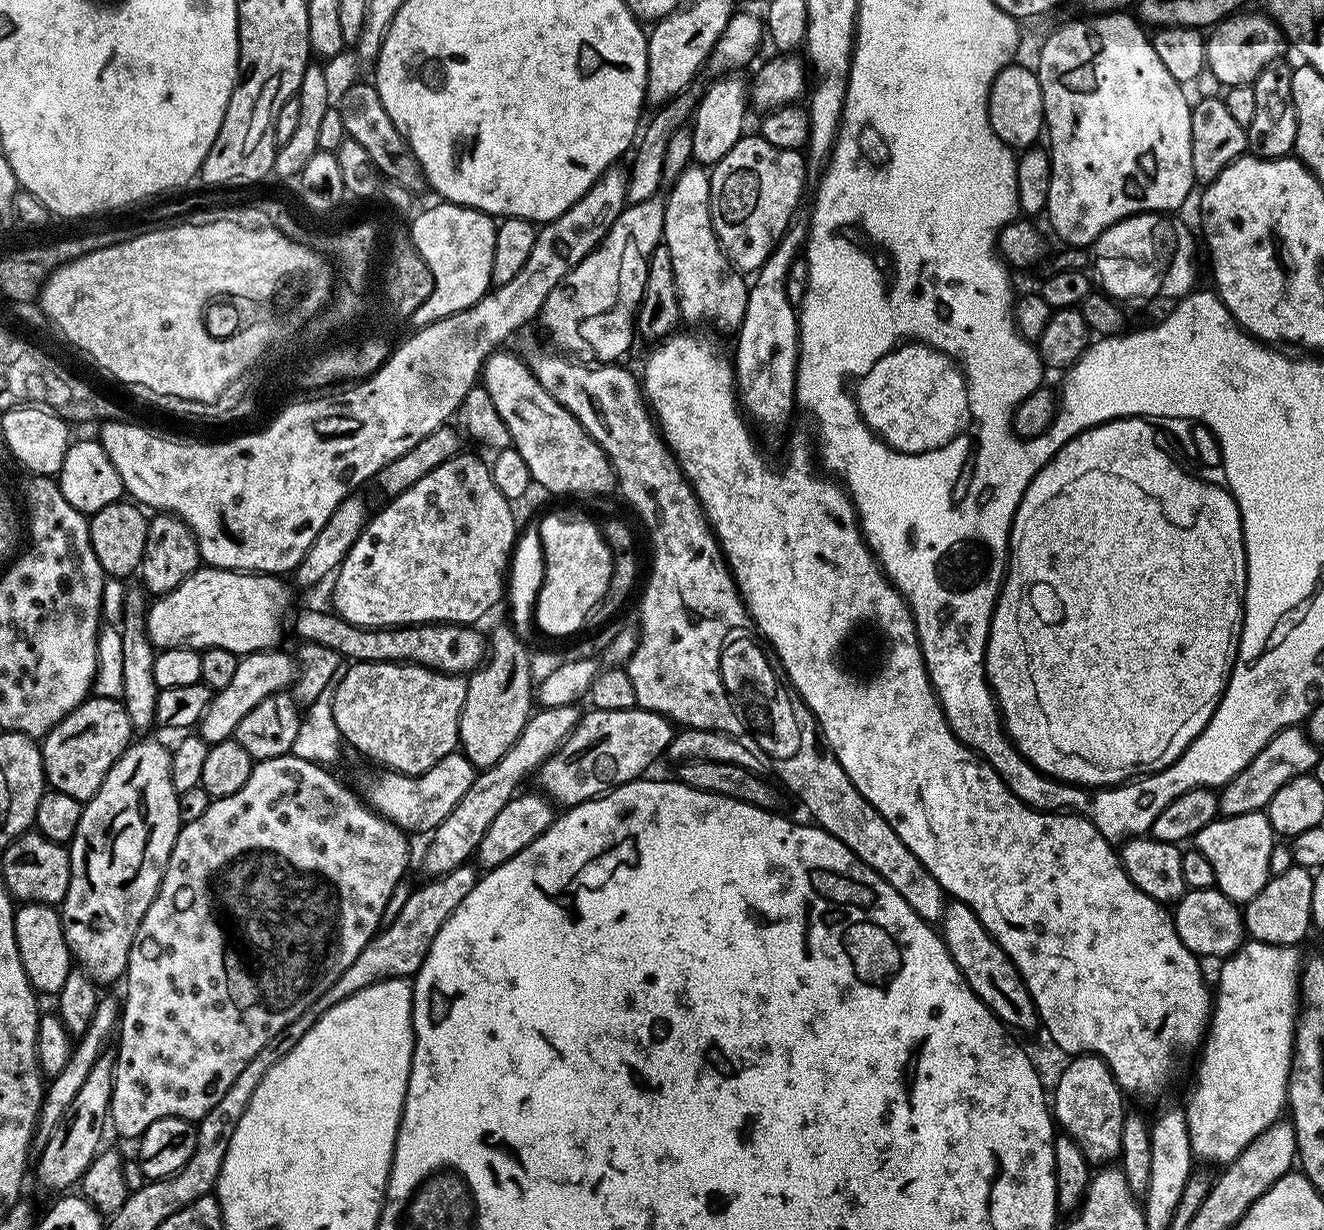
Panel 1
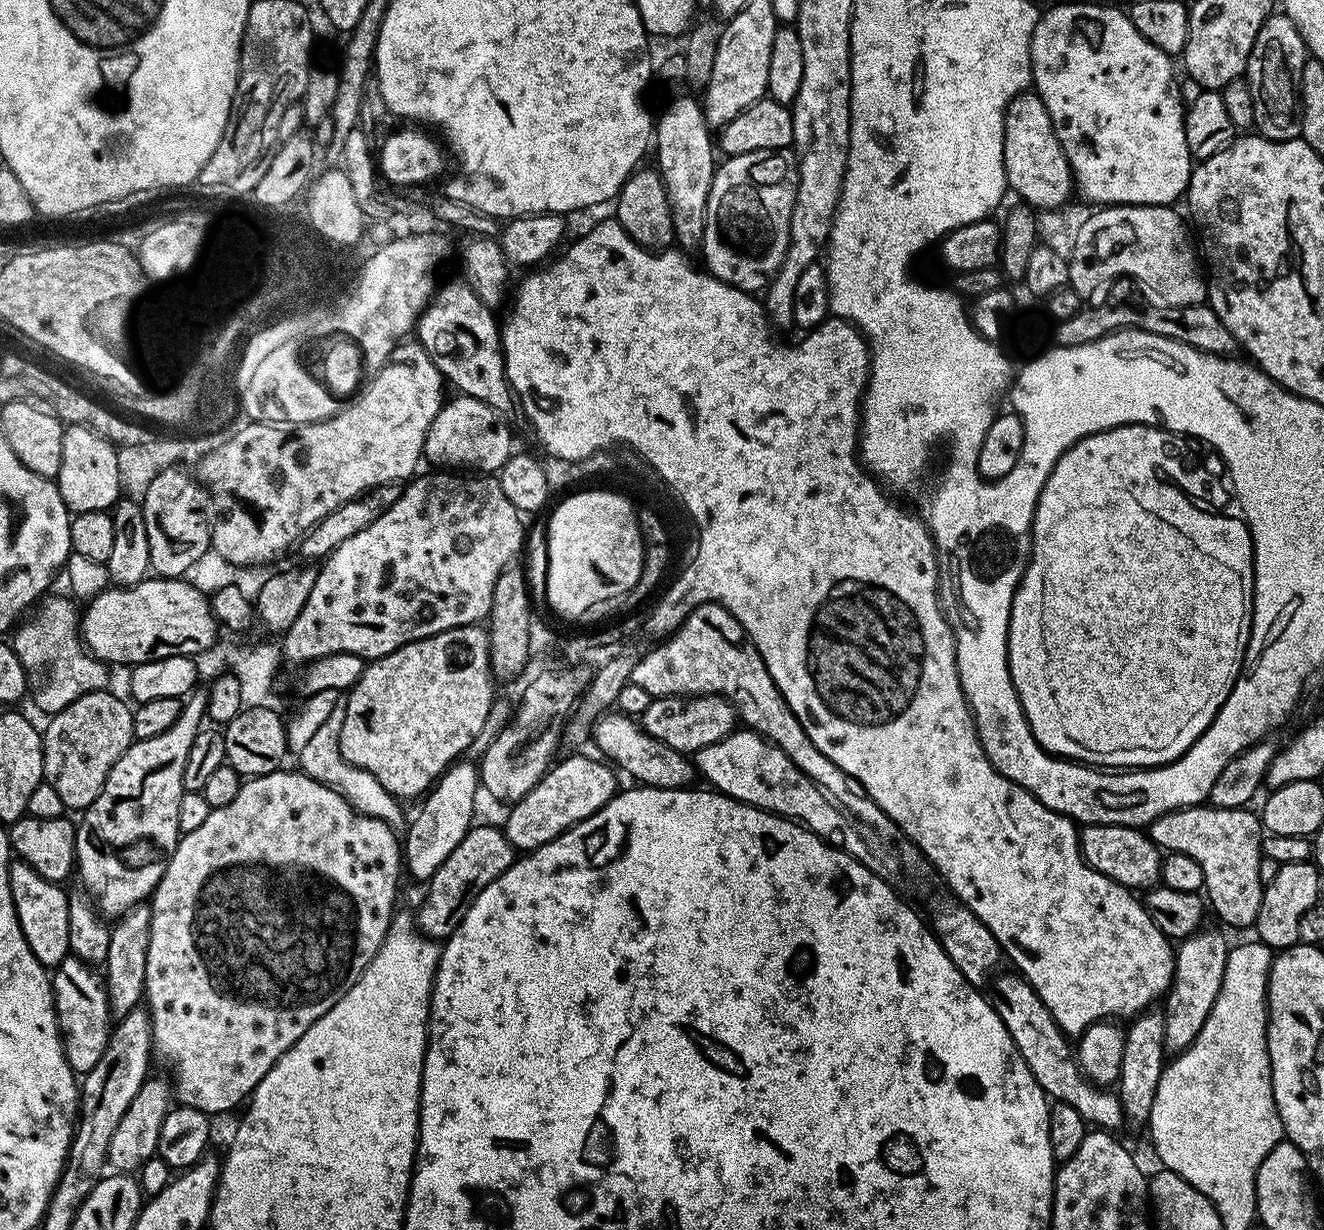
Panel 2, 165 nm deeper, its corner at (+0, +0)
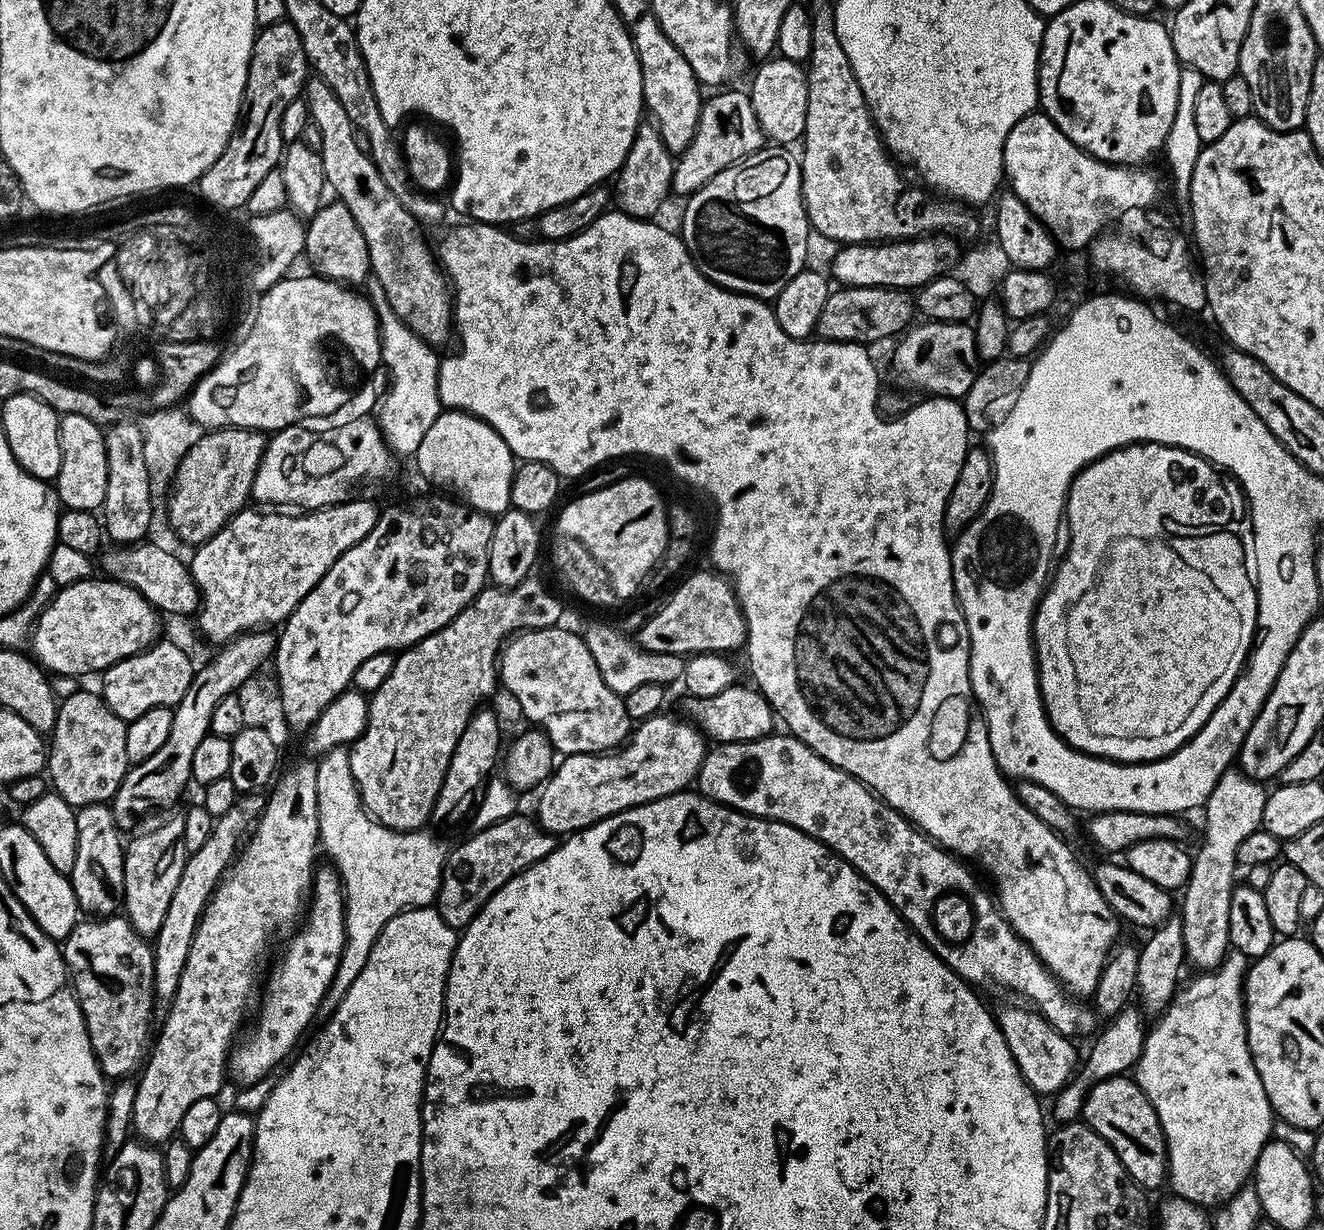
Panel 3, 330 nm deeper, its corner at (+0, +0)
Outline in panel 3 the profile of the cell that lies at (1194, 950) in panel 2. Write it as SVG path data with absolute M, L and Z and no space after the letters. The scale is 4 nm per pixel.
M1229 768L1219 776L1219 782L1204 805L1202 844L1193 855L1190 878L1182 890L1180 910L1185 961L1197 971L1216 968L1230 950L1230 901L1238 873L1237 850L1243 839L1263 825L1267 793L1263 783L1250 779L1238 768Z

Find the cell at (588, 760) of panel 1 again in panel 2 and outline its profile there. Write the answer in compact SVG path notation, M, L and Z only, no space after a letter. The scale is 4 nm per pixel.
M657 696L642 717L644 731L658 738L658 742L666 742L666 746L685 754L695 754L702 746L726 738L737 724L737 714L723 696Z

